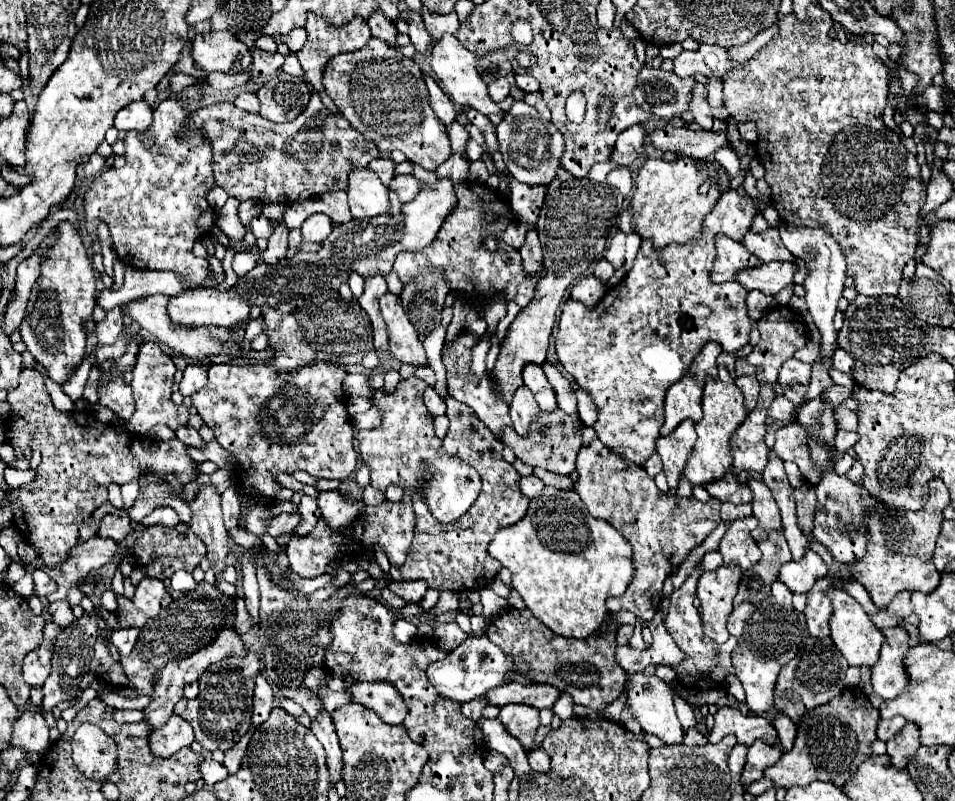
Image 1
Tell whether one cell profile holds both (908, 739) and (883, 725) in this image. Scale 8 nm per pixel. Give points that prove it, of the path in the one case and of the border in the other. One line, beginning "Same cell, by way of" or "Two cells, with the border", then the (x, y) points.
Two cells, with the border (885, 743), (888, 743), (892, 738), (894, 738), (894, 736), (896, 736), (896, 734), (907, 723)

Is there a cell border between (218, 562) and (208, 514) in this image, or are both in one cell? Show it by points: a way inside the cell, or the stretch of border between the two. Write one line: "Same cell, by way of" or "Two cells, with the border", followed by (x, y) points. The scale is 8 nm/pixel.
Same cell, by way of (217, 532)

